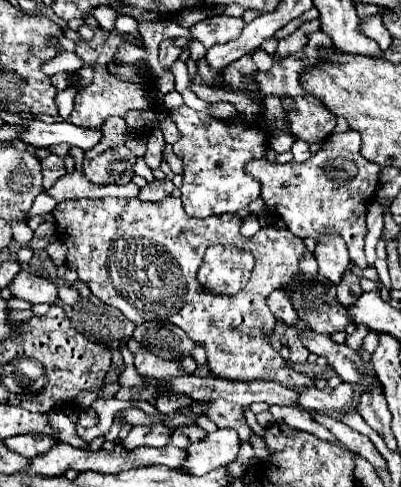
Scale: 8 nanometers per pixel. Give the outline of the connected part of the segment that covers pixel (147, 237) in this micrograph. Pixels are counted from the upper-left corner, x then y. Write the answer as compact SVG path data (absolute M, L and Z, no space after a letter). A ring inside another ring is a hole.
M165 197L163 201L139 201L139 199L75 199L63 201L53 209L57 223L57 237L67 245L67 267L75 269L79 281L91 289L91 293L105 305L121 311L129 321L141 325L145 321L171 321L181 327L195 343L201 343L207 351L207 361L211 373L229 377L229 379L267 379L287 387L315 386L313 379L290 369L281 359L279 351L269 345L269 339L263 335L263 329L275 327L275 317L265 305L265 297L293 283L293 275L299 273L299 259L305 251L305 245L289 229L277 229L273 225L261 227L251 239L239 233L241 217L233 213L213 215L209 219L187 217L181 201L175 197ZM209 245L237 245L247 247L255 257L255 269L245 289L235 295L217 295L207 293L197 283L197 269L203 261L205 249Z

